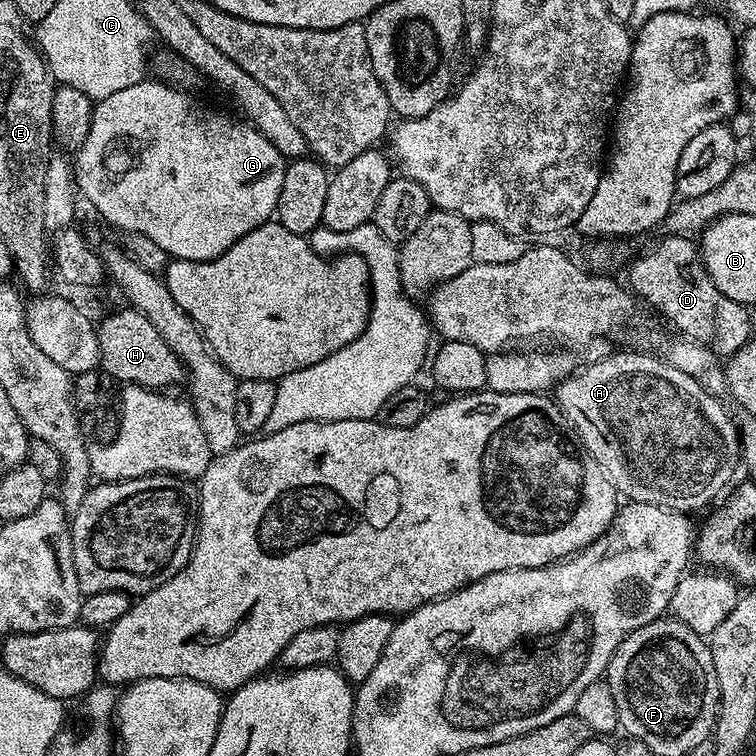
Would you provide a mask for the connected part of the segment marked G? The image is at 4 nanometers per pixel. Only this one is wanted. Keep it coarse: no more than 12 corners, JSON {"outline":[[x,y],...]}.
{"outline":[[145,78],[95,101],[81,197],[177,260],[273,219],[286,157]]}

